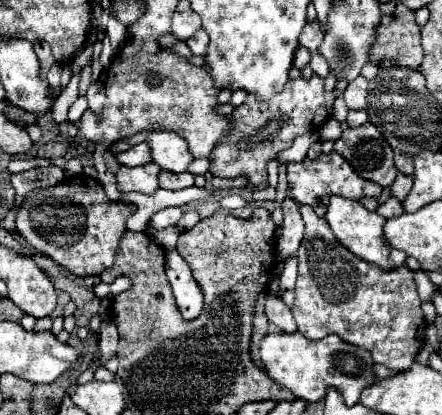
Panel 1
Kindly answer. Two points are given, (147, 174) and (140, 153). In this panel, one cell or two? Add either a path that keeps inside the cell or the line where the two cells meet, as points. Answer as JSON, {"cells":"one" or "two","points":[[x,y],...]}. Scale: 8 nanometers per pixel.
{"cells":"two","points":[[122,166],[139,167],[142,165],[147,165],[151,162]]}

